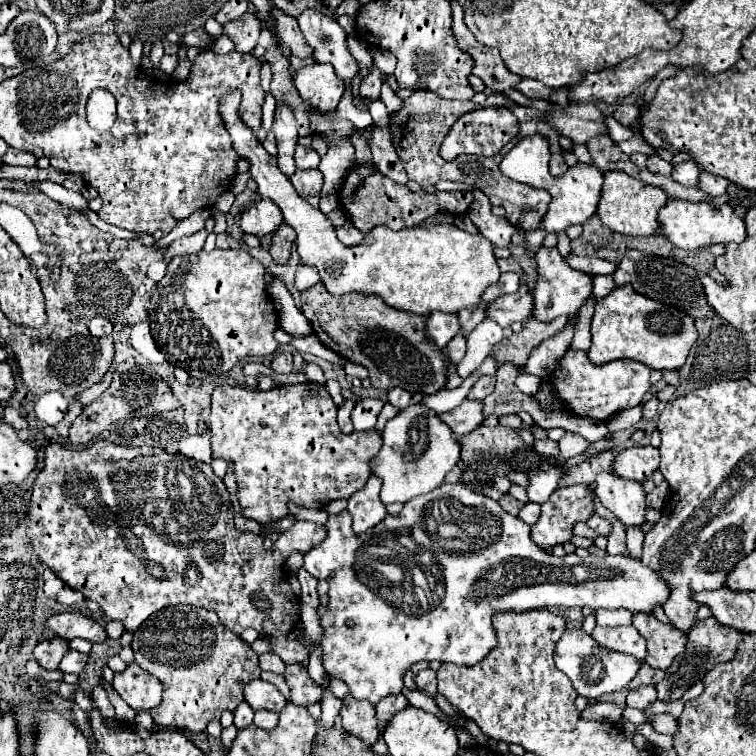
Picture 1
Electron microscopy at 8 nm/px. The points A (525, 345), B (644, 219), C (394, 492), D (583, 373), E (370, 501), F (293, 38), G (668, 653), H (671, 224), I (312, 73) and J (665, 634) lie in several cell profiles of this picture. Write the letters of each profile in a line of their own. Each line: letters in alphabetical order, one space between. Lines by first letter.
A
B
C
D
E
F
G J
H
I

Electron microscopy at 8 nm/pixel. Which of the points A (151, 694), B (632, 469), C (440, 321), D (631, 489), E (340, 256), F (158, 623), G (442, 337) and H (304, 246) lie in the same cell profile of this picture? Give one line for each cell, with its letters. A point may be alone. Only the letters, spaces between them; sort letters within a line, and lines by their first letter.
A
B
C G
D
E H
F

